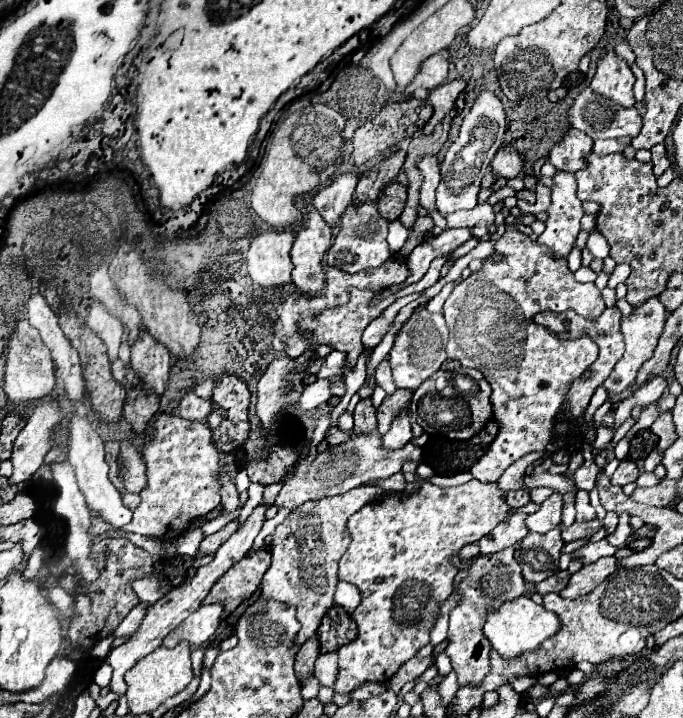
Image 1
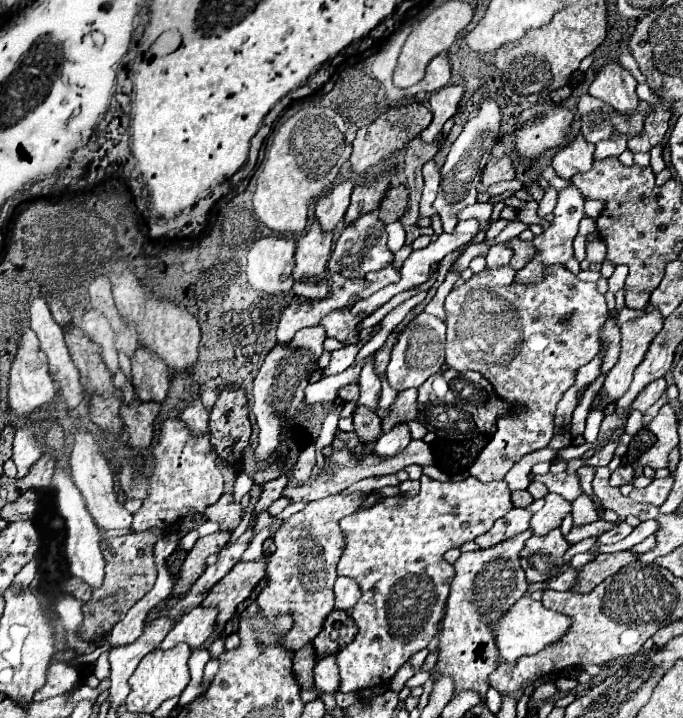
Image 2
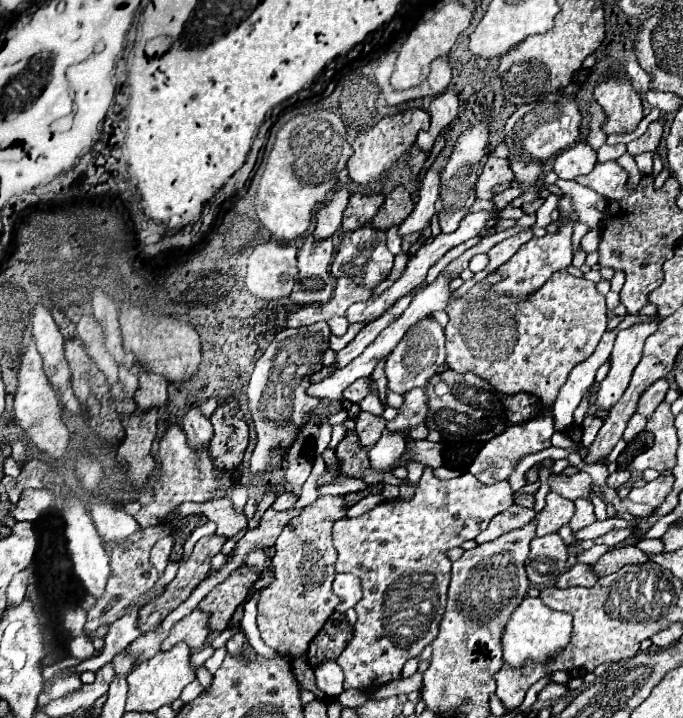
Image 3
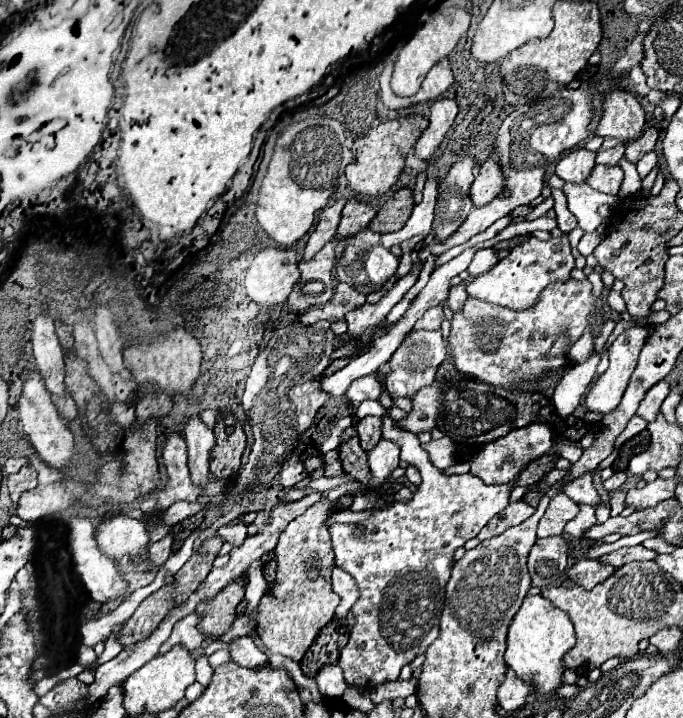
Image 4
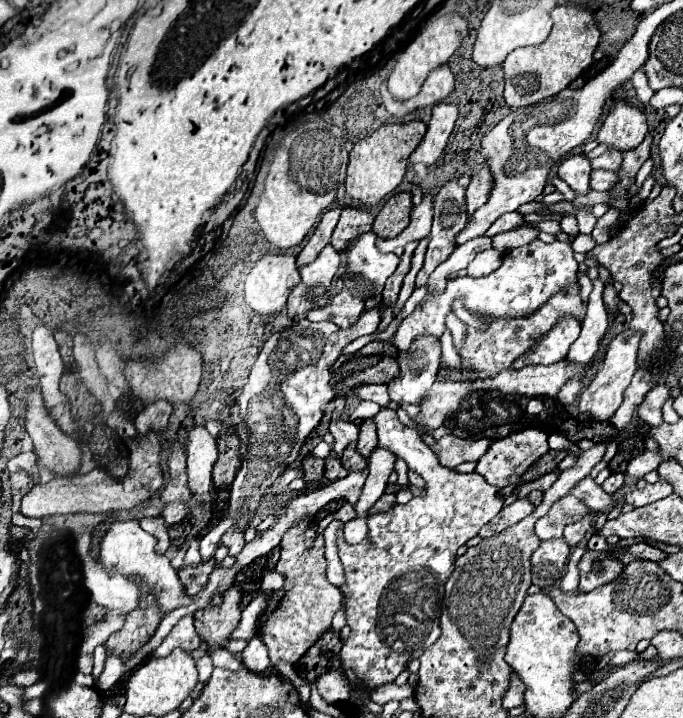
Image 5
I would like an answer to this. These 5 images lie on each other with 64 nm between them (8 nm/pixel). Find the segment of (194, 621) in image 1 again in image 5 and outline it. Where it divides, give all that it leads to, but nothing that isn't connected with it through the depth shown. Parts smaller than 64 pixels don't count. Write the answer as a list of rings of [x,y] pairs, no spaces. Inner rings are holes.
[[[194,616],[182,618],[172,632],[164,638],[164,642],[154,650],[154,658],[166,658],[174,648],[182,648],[184,652],[192,652],[202,644],[200,636],[194,630]]]

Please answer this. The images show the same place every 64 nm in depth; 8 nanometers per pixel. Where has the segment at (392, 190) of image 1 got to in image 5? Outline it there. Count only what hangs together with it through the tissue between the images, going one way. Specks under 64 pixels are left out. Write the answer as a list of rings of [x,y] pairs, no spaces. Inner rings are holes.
[[[408,192],[394,194],[378,212],[372,232],[376,232],[378,238],[398,236],[410,222],[410,210],[412,210],[412,196]]]

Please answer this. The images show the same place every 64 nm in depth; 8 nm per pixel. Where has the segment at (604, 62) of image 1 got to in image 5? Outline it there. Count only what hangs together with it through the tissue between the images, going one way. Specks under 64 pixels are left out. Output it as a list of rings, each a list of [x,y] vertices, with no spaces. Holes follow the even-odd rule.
[[[616,102],[610,108],[608,118],[600,126],[596,140],[598,144],[606,144],[608,148],[616,148],[618,152],[628,152],[636,148],[646,134],[646,116],[626,102]]]

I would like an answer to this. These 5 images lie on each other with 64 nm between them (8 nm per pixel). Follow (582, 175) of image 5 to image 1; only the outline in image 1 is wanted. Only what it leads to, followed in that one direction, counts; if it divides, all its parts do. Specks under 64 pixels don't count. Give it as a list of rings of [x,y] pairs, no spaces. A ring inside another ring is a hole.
[[[568,130],[564,140],[550,152],[550,164],[558,172],[578,172],[588,166],[586,156],[592,152],[592,138],[580,130]]]

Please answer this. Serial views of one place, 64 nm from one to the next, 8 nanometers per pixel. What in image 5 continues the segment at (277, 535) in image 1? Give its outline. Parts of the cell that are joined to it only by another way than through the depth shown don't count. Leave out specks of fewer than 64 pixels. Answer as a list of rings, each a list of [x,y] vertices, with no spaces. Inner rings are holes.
[[[302,520],[292,526],[282,538],[280,560],[276,570],[286,576],[286,584],[273,592],[259,621],[258,636],[270,650],[272,664],[276,662],[298,662],[306,650],[330,628],[334,614],[342,608],[342,592],[326,578],[326,558],[324,558],[324,538],[316,534],[312,520]]]

